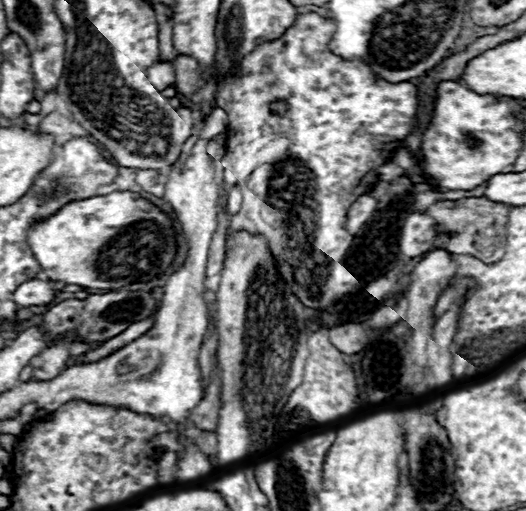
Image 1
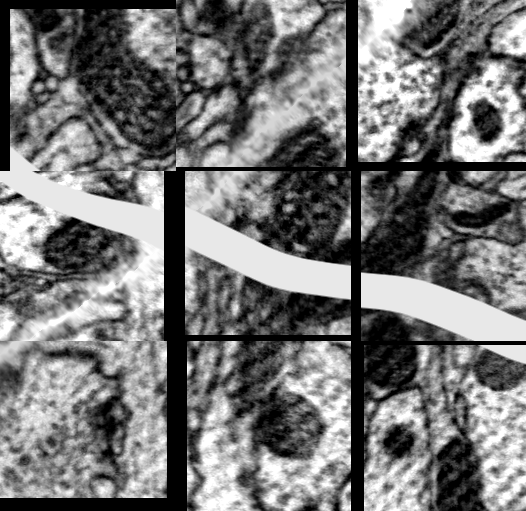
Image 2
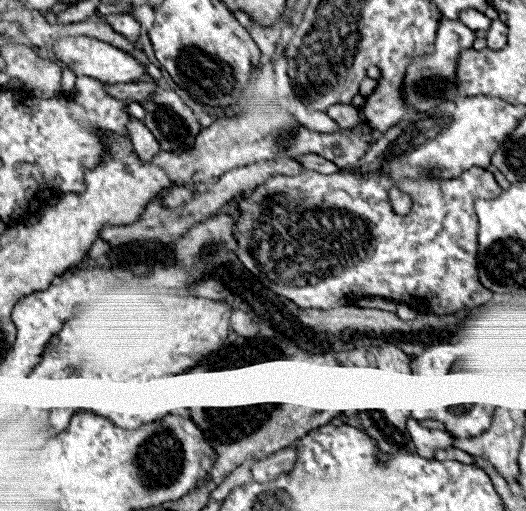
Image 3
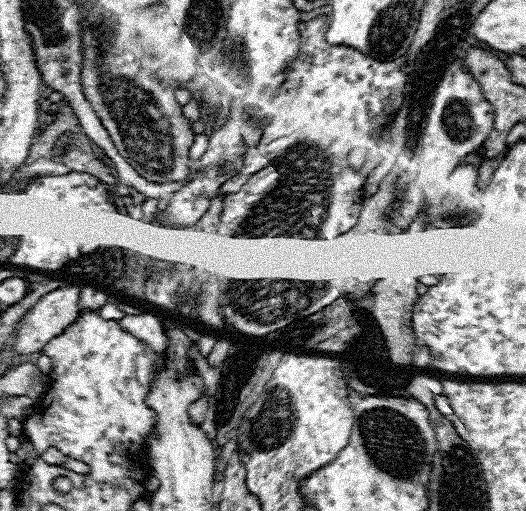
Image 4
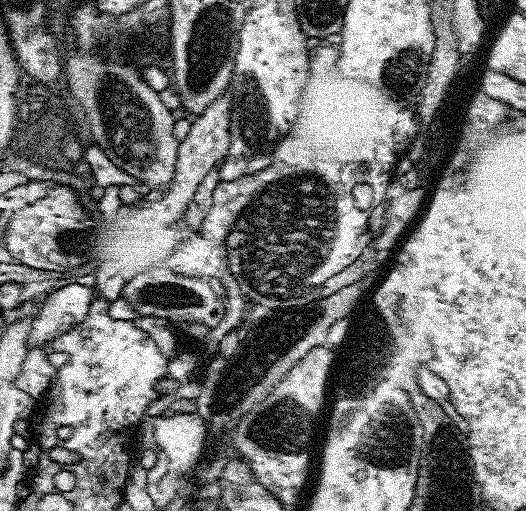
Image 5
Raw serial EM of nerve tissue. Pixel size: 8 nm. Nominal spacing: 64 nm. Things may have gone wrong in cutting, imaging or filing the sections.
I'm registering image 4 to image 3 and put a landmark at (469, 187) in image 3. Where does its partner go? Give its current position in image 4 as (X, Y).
(313, 38)

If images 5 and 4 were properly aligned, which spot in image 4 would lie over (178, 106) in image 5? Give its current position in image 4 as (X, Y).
(194, 124)

